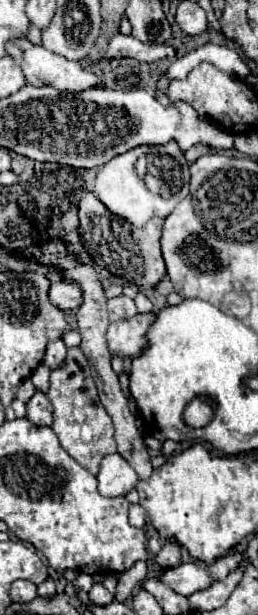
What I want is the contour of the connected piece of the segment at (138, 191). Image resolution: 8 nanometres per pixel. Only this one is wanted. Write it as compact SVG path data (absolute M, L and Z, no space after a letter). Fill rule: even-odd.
M142 145L116 155L114 159L110 159L106 165L102 165L98 169L98 177L96 177L96 187L94 193L98 195L98 199L108 207L110 213L120 215L124 219L128 219L134 227L142 227L146 225L153 217L166 218L174 209L174 201L170 199L162 199L160 196L150 193L144 179L148 173L148 160L144 157L144 153L154 153L154 151L144 151L144 147L154 147L154 145ZM142 155L142 157L138 157ZM138 159L138 161L136 161ZM138 175L140 177L138 177Z

